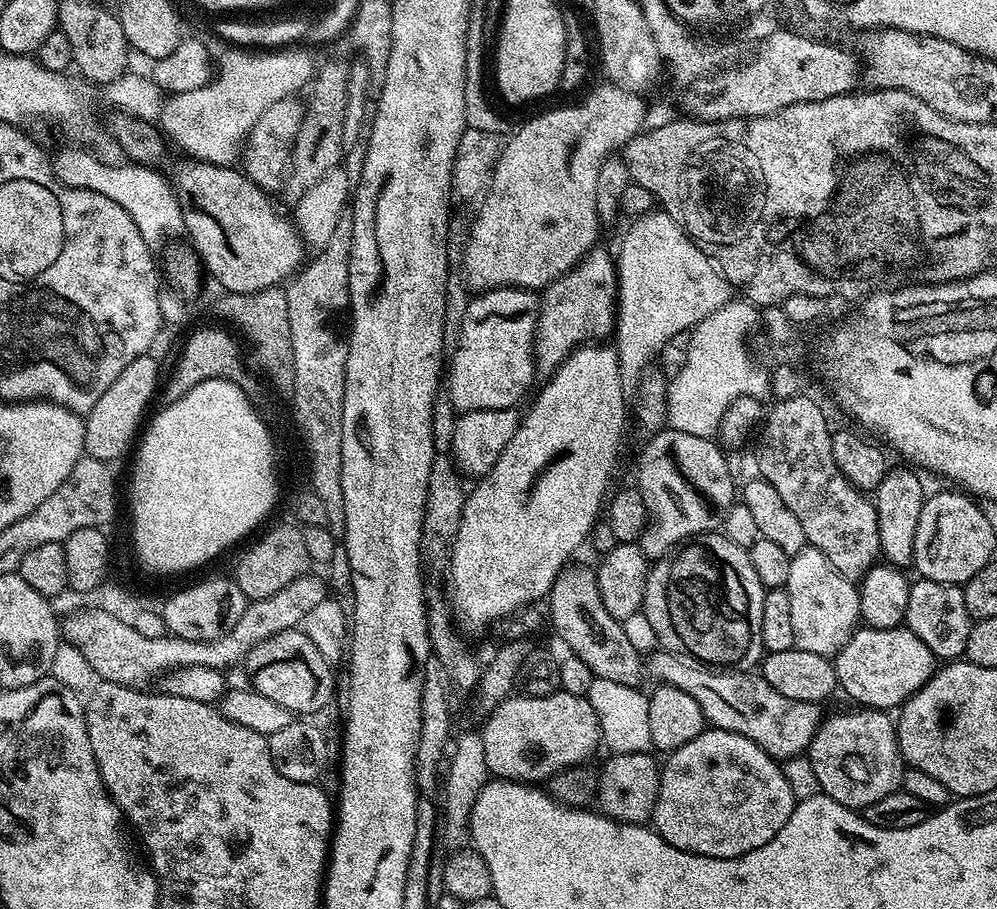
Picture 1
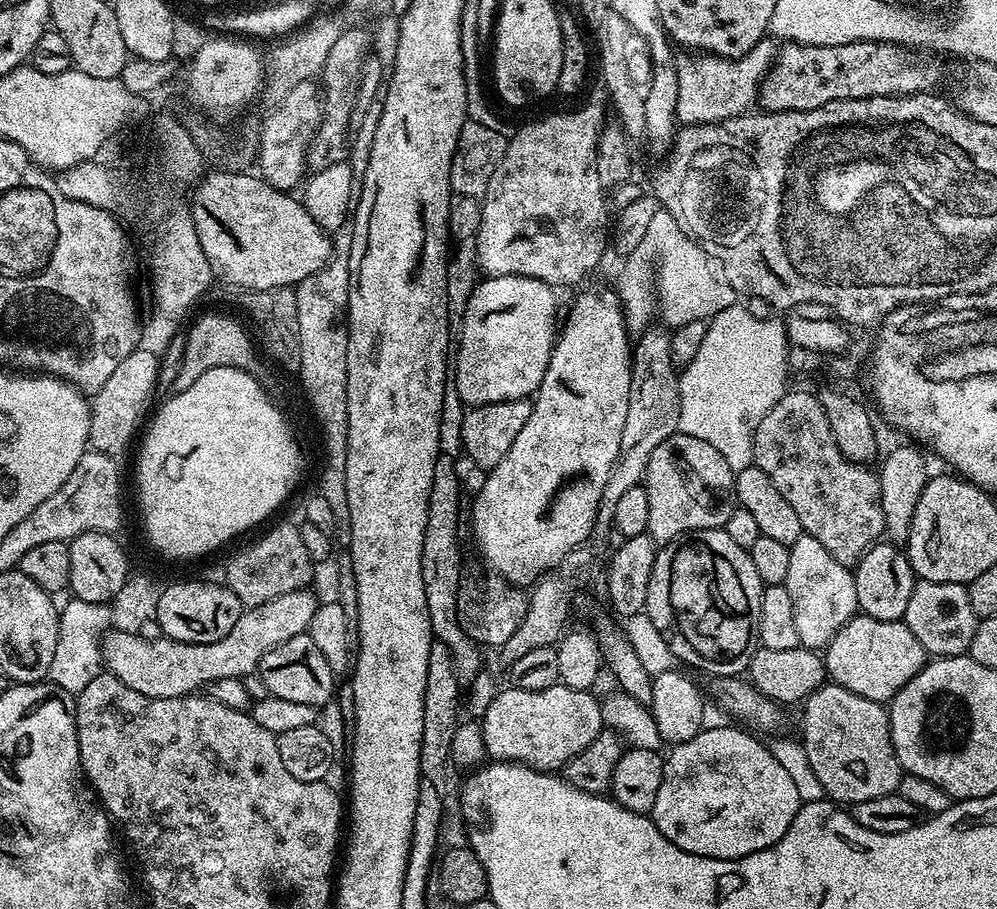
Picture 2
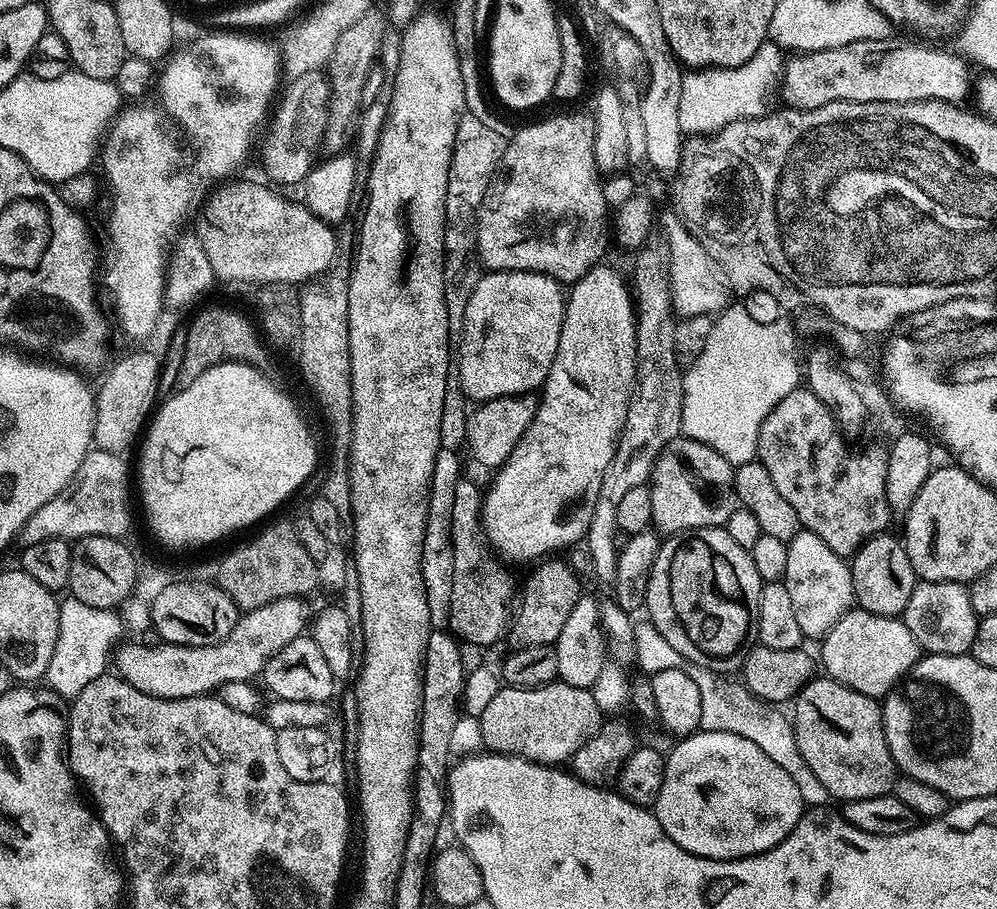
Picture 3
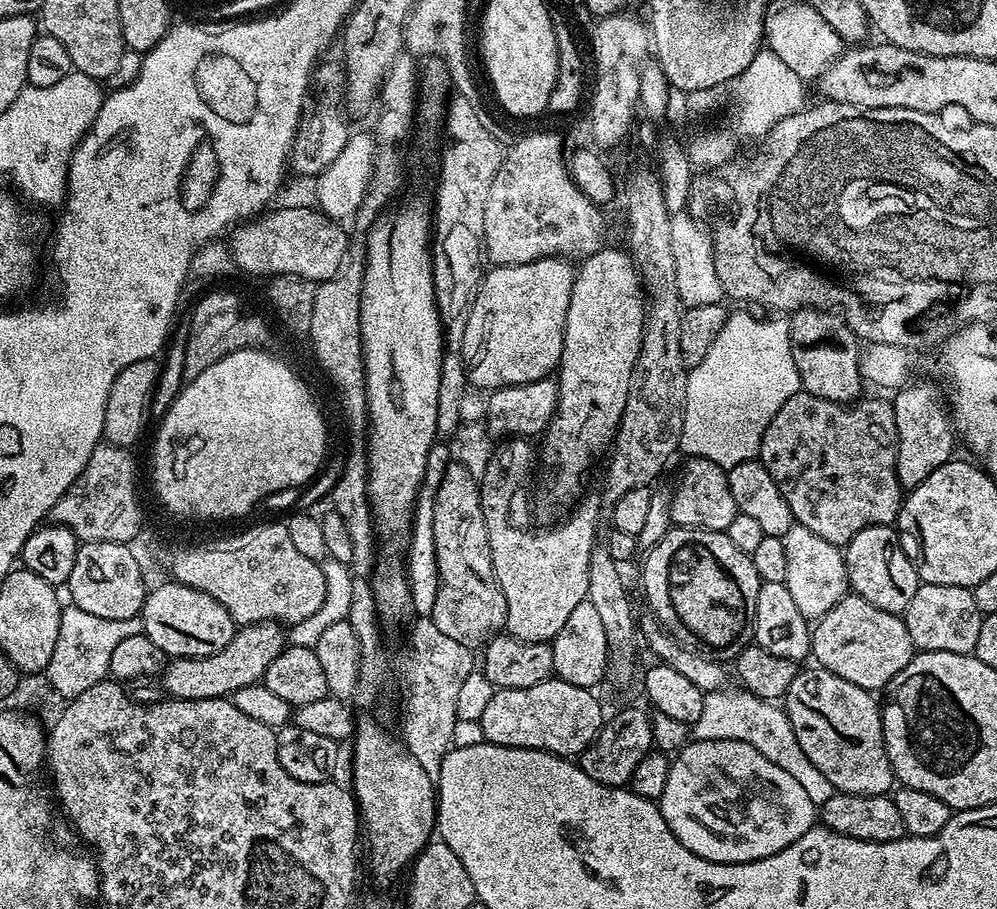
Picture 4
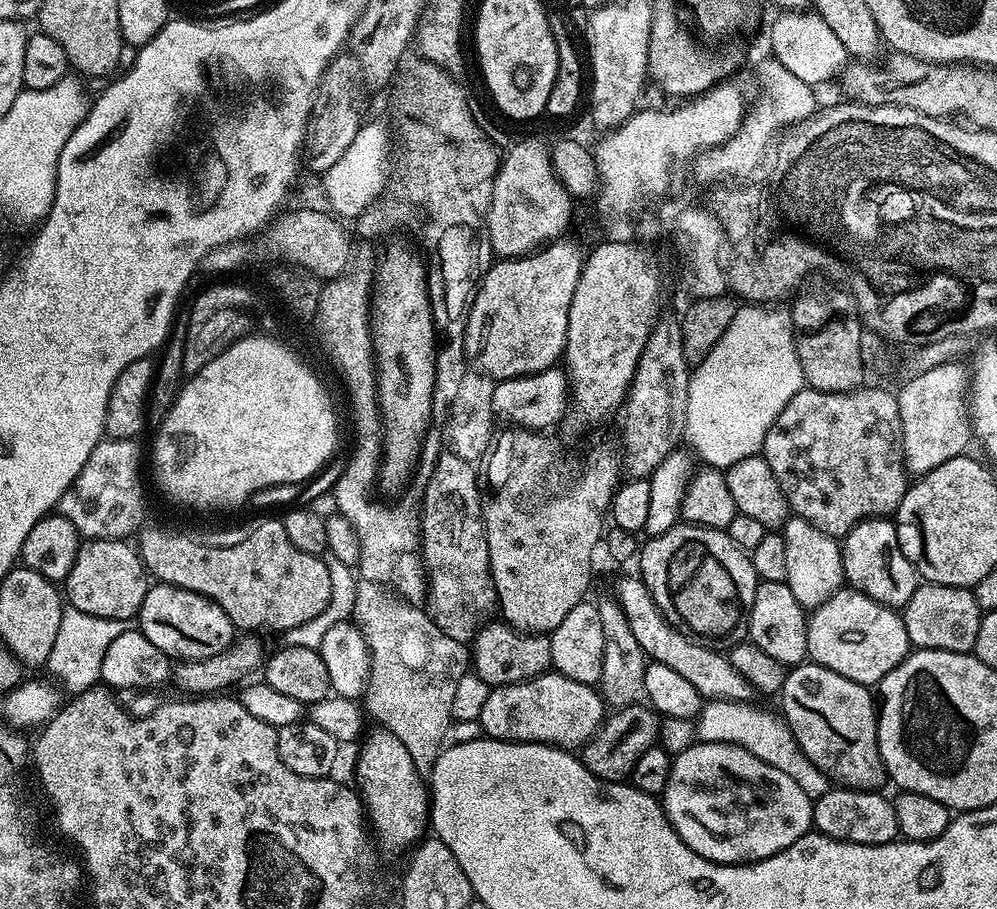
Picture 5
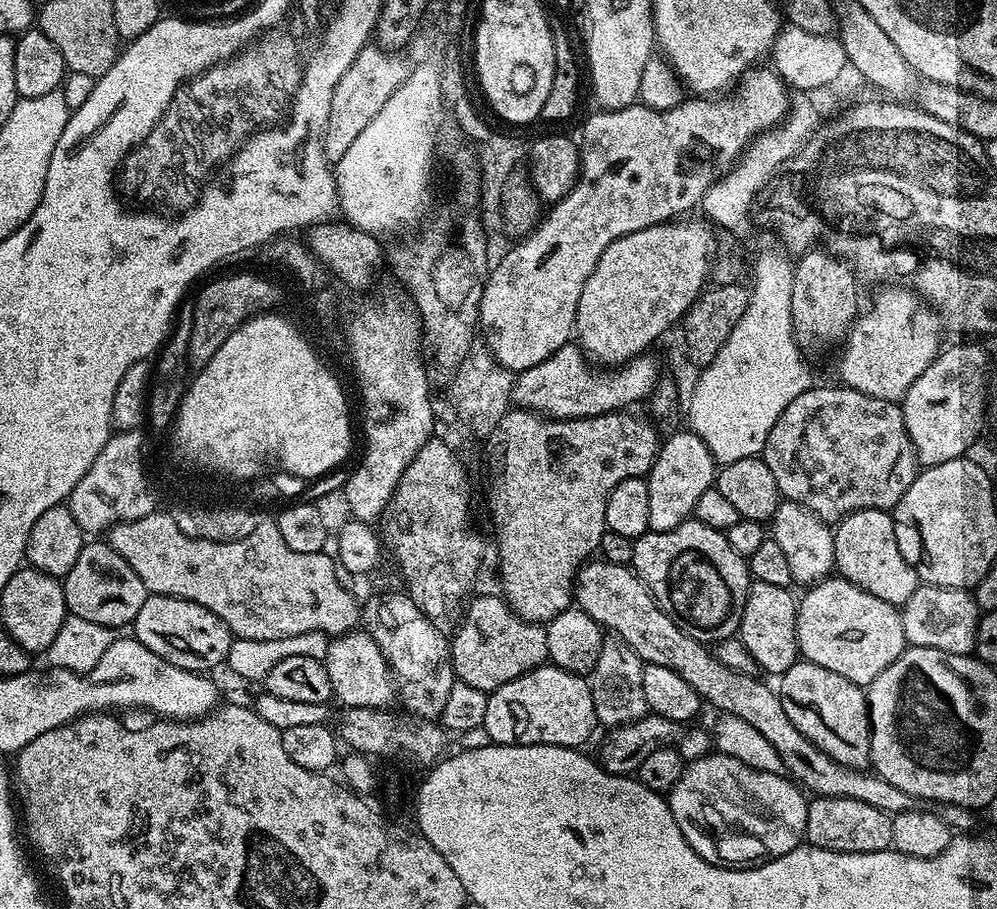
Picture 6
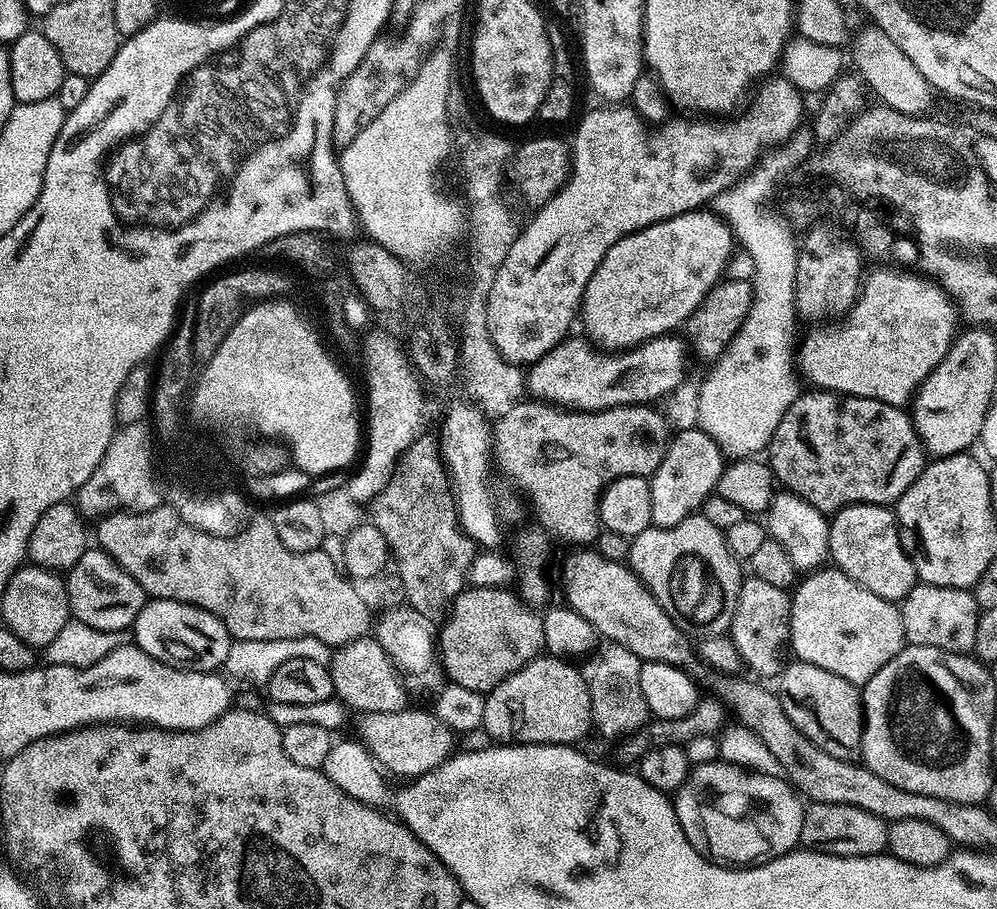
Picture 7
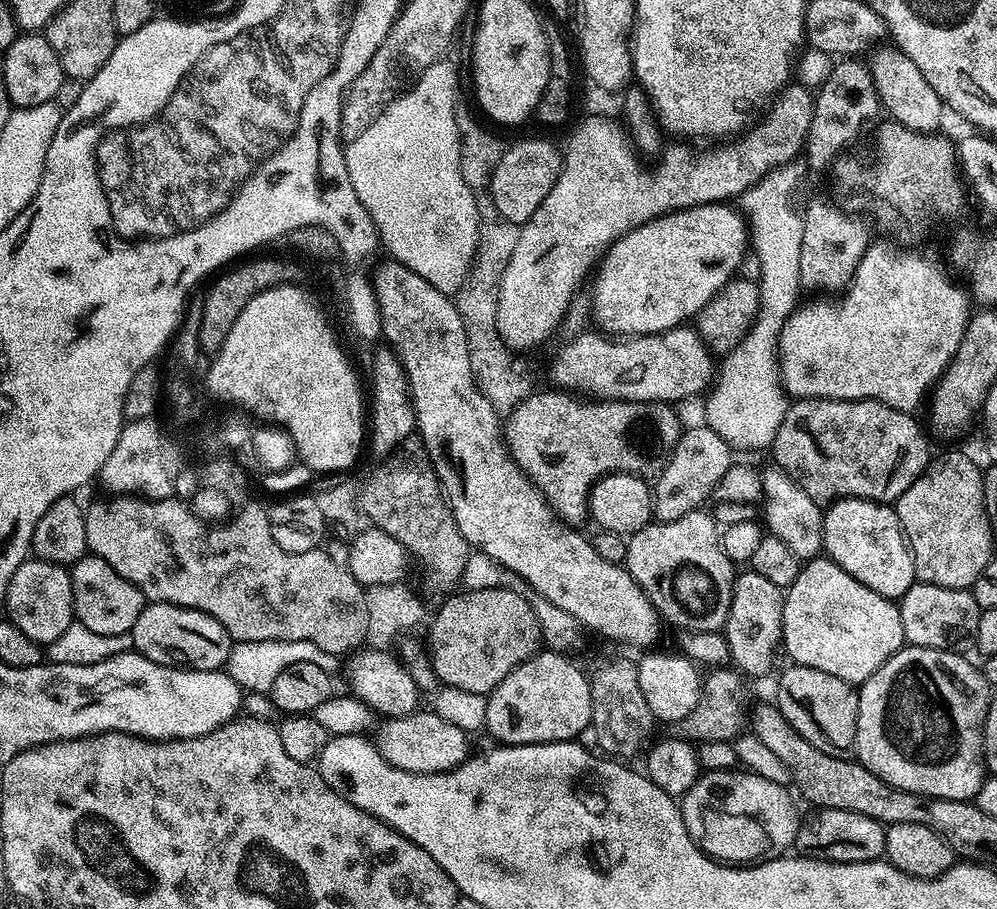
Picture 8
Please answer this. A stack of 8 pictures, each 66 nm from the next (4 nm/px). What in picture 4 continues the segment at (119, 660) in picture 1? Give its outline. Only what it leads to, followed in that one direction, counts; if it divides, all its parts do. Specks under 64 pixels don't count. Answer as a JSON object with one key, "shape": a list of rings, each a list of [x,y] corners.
{"shape":[[[275,620],[243,625],[222,650],[209,656],[178,656],[169,659],[162,669],[164,688],[178,700],[218,700],[231,697],[242,686],[263,681],[274,658],[286,647],[286,628]]]}

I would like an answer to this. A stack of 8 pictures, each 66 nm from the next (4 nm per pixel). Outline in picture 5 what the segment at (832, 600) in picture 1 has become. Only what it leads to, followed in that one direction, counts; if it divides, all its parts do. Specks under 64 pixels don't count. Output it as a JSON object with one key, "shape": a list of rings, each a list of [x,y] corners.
{"shape":[[[789,515],[785,522],[782,535],[786,542],[786,583],[794,590],[794,598],[806,610],[816,608],[826,598],[834,595],[845,583],[844,567],[842,566],[841,545],[837,537],[828,536],[818,526],[806,522],[801,516]]]}

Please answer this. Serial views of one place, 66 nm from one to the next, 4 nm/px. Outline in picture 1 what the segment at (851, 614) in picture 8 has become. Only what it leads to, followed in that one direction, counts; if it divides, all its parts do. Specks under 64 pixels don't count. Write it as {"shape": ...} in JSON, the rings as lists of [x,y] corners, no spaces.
{"shape":[[[907,626],[898,628],[869,628],[857,627],[852,637],[842,646],[842,650],[834,657],[836,666],[836,682],[839,691],[845,692],[857,705],[865,708],[879,708],[881,710],[896,710],[915,694],[921,686],[931,678],[938,667],[938,658],[928,649],[922,638],[910,631]]]}

